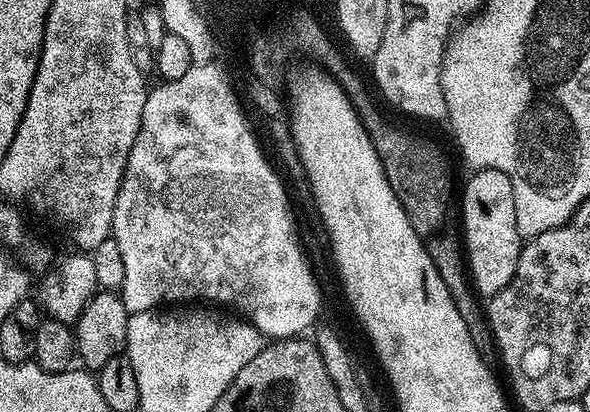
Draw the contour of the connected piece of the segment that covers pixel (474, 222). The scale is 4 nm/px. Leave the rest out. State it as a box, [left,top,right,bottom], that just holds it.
[459,168,523,298]

